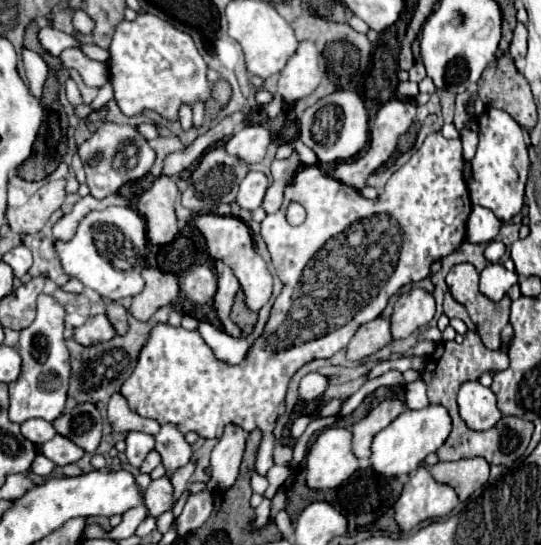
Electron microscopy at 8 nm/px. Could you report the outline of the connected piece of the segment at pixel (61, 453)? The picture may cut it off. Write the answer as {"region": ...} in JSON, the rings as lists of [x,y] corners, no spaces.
{"region":[[[55,435],[51,441],[47,441],[41,447],[41,453],[45,457],[49,457],[55,465],[69,465],[69,463],[79,461],[85,451],[81,447],[77,447],[73,441],[69,441],[67,437]]]}

